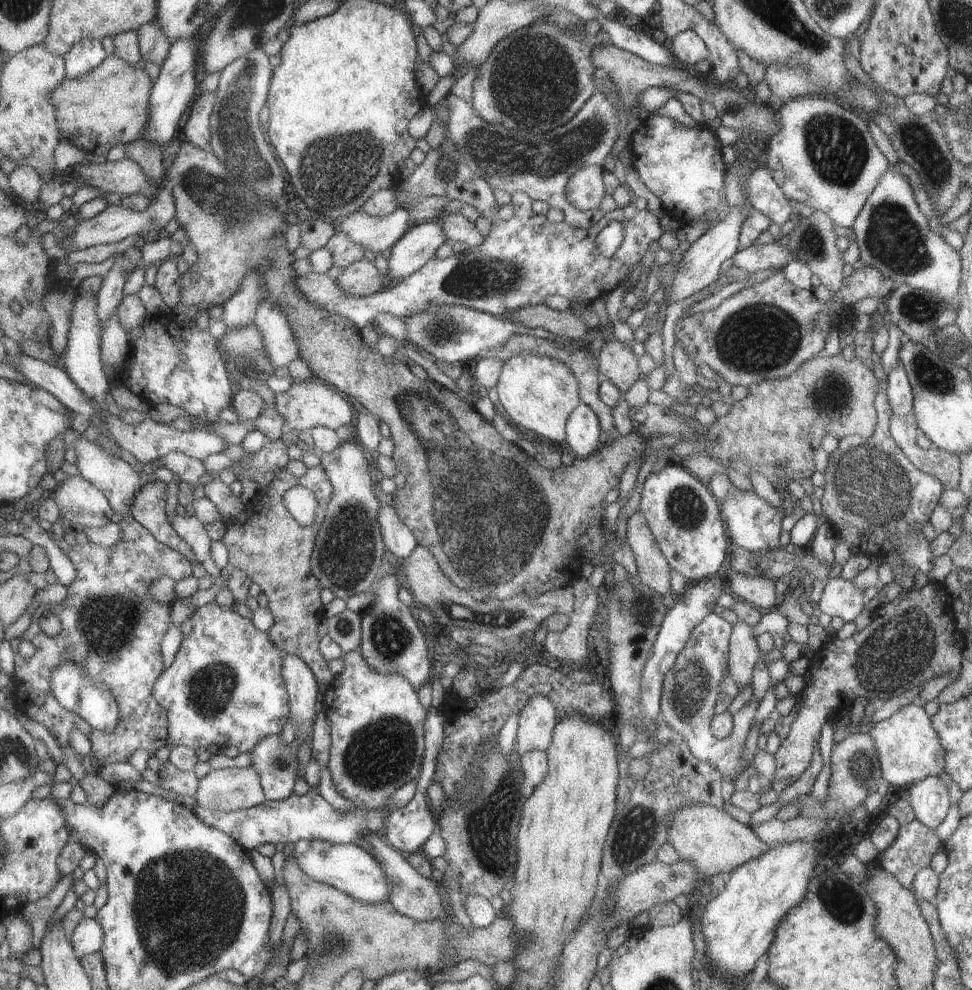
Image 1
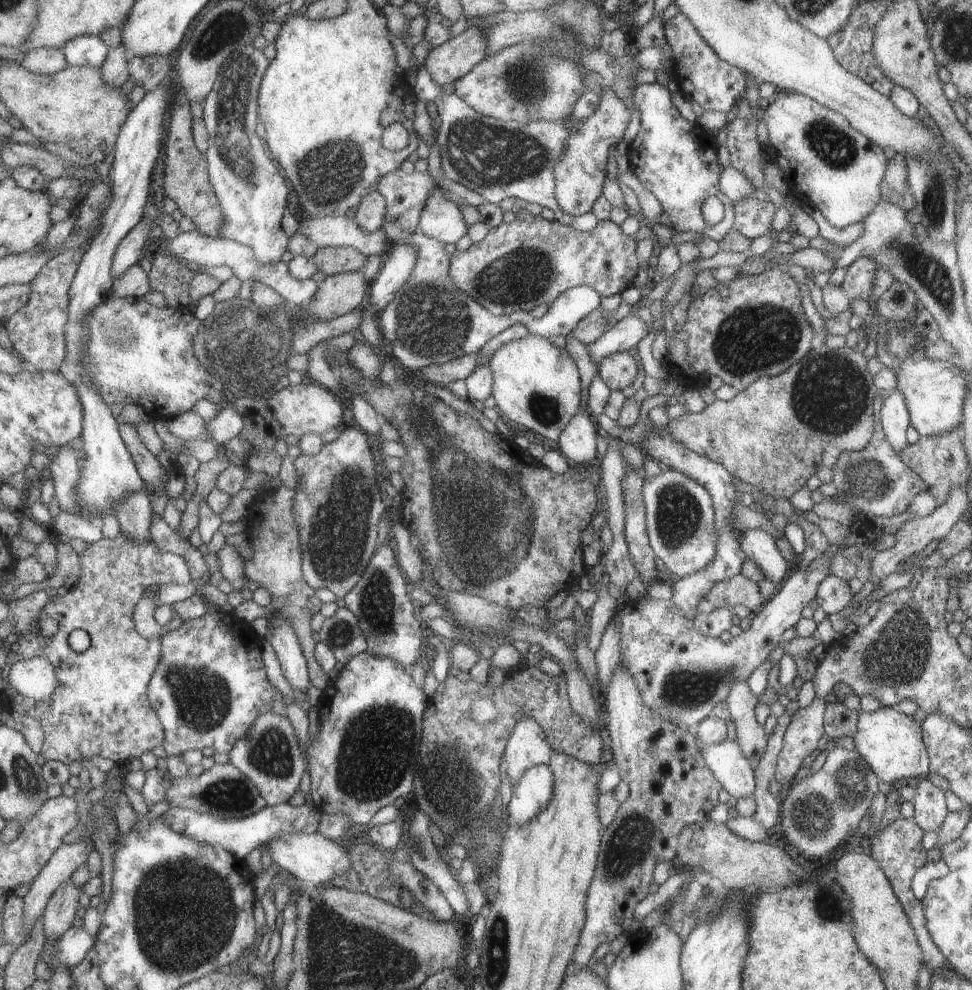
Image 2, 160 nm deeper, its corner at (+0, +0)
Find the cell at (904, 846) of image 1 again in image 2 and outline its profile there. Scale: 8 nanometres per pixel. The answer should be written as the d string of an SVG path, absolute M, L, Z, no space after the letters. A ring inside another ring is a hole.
M899 816L888 822L880 831L870 835L870 855L878 862L881 870L885 873L896 899L899 901L903 912L907 915L921 949L922 961L925 962L926 968L929 974L931 974L935 969L944 965L946 960L941 951L928 937L929 933L924 925L921 903L915 899L909 887L913 874L927 862L925 860L926 851L920 843L923 833L913 817L903 818Z

